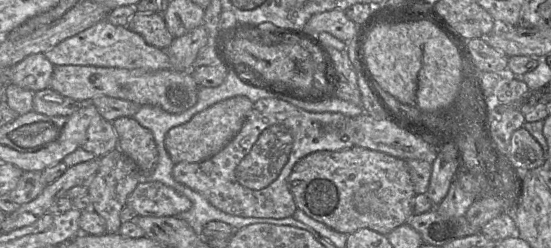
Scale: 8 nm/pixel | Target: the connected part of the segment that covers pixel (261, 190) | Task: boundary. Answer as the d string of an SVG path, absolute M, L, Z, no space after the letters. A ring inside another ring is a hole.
M262 98L254 102L253 108L245 120L241 130L237 135L217 154L197 163L180 162L176 163L173 168L173 178L191 188L192 190L204 196L214 207L230 215L239 217L254 217L254 218L274 218L283 219L293 216L297 207L294 198L287 187L287 178L291 174L294 165L305 156L317 151L341 151L355 146L356 119L348 117L341 113L315 113L303 110L284 100L278 98Z

